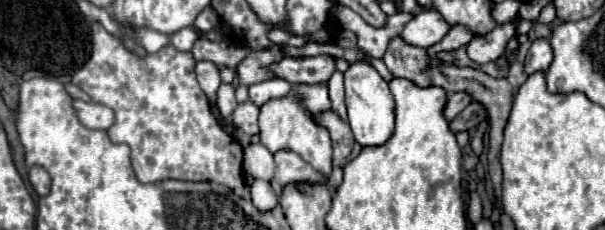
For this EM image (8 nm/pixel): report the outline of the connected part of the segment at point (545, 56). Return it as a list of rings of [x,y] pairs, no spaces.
[[[536,39],[532,41],[532,47],[528,49],[526,61],[524,61],[524,71],[534,73],[534,71],[546,71],[552,63],[552,45],[548,39]]]

